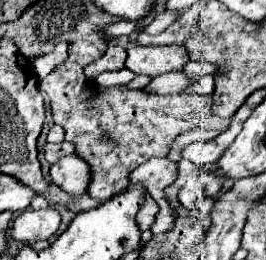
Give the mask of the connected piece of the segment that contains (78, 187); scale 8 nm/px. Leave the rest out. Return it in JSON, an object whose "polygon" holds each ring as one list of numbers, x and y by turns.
{"polygon":[[73,152,51,166,51,178,61,190,67,190,67,194,87,194,87,186,91,184,91,168]]}

